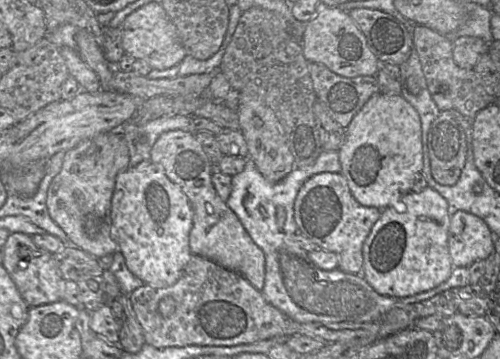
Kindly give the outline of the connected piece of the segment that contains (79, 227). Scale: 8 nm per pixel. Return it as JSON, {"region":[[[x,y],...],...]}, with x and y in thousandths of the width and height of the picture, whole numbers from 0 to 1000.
{"region":[[[220,365],[172,387],[130,423],[120,479],[104,501],[94,540],[102,610],[132,649],[148,685],[200,719],[238,699],[224,663],[224,546],[234,487],[254,471],[258,418],[240,365]]]}

